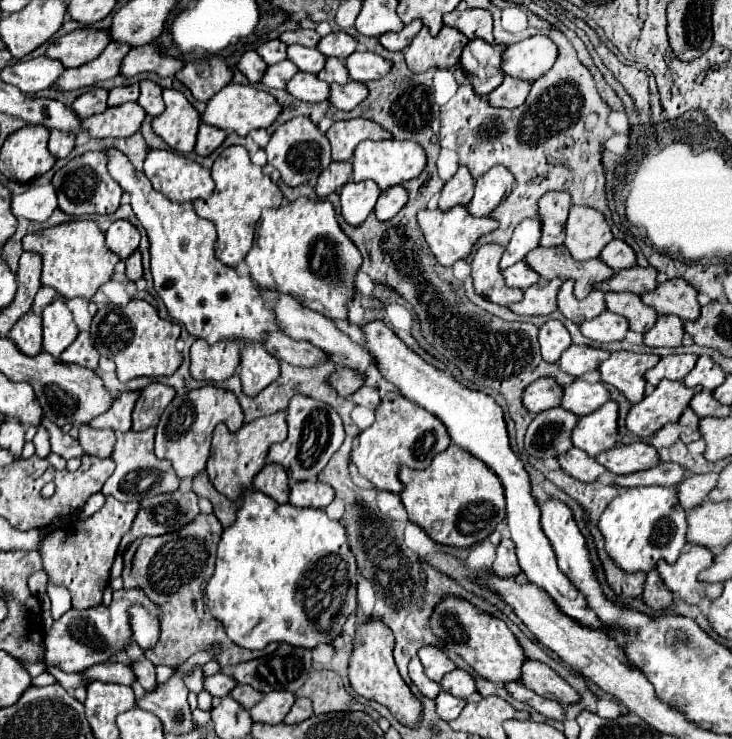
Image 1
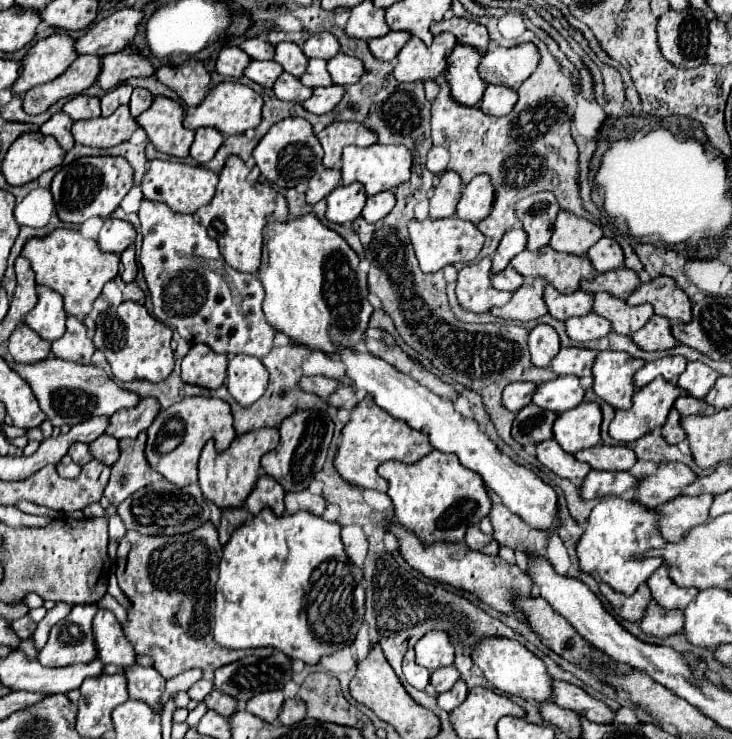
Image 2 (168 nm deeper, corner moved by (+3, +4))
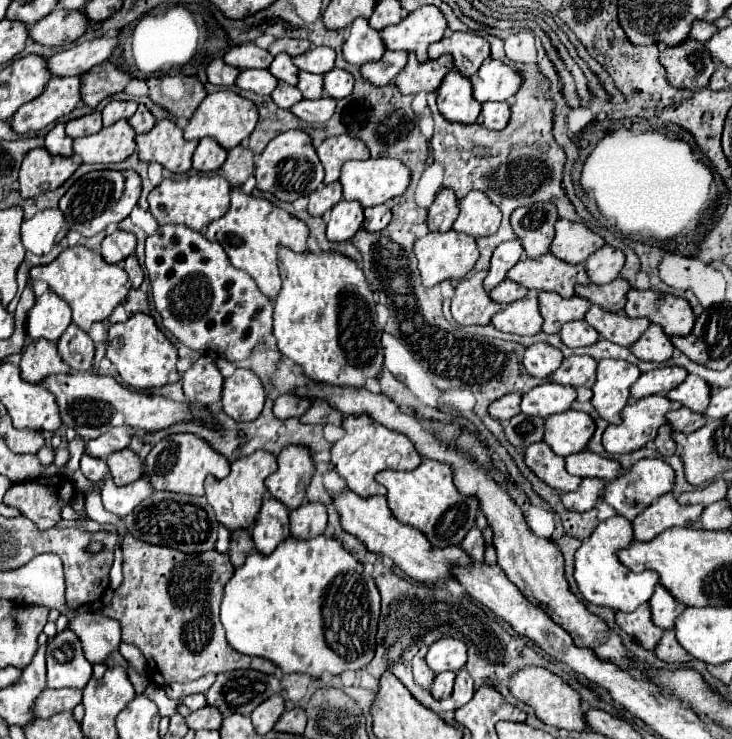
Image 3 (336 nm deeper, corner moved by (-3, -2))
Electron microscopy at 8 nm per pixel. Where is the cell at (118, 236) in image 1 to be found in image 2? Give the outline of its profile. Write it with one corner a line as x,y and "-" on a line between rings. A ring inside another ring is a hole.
106,218
104,226
98,234
98,248
102,252
122,254
136,240
136,230
132,224
116,218

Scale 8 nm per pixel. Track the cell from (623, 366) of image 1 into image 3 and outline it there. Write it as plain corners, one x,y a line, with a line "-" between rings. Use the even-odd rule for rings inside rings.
606,358
598,362
598,378
592,386
592,404
604,420
610,424
620,424
622,408
630,398
630,386
638,380
638,376
638,366
626,360

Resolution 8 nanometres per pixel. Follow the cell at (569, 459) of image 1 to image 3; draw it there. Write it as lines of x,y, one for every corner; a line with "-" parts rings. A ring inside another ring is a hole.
536,442
526,448
526,464
552,488
560,492
570,492
578,488
582,478
570,476
566,472
564,458
558,456
556,452
550,452
550,446
546,442

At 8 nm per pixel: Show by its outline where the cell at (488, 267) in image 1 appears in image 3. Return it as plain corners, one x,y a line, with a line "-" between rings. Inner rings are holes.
486,270
476,272
472,278
460,280
452,298
452,316
458,324
490,324
490,318
502,310
502,304
494,302
482,288

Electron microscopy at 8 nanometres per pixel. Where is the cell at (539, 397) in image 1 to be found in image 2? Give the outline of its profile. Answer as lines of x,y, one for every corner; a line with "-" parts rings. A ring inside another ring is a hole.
512,382
502,392
502,406
510,412
518,412
526,404
532,402
532,390
536,390
534,382

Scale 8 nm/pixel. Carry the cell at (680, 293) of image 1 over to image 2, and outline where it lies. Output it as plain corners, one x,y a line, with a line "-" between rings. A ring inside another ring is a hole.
658,276
648,284
640,284
626,302
630,306
648,302
654,306
654,314
668,318
672,324
692,320
692,302
678,286
672,284
672,278

